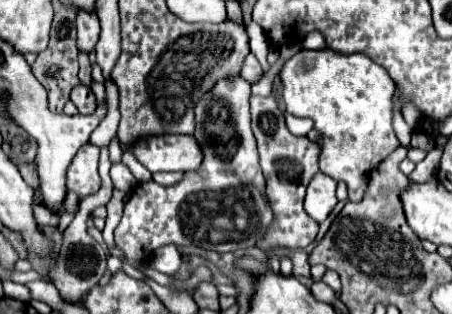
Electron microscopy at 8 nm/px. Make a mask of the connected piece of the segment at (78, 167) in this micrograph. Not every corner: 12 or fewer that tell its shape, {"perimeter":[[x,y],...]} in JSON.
{"perimeter":[[80,147],[68,167],[68,191],[86,197],[100,189],[100,147]]}

